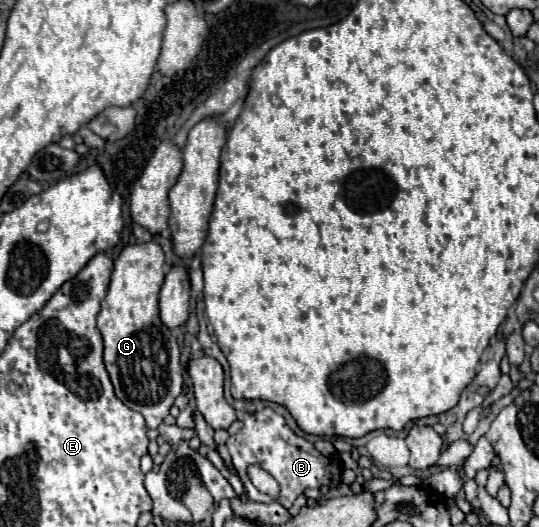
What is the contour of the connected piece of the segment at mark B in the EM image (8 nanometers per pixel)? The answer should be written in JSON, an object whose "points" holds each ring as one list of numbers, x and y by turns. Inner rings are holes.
{"points":[[262,408,256,412,246,412,242,416,242,428,238,430,238,434,230,436,226,442,226,448,230,450,232,456,232,464,238,470,238,476,248,492,248,498,254,502,270,502,272,498,262,494,260,490,254,488,254,484,250,484,248,472,246,468,256,464,262,470,266,470,268,474,272,474,276,478,276,482,280,484,280,496,278,502,284,508,290,508,294,504,294,500,306,490,306,488,320,488,320,486,338,486,342,480,342,468,338,464,336,458,328,458,322,456,306,438,296,436,286,420,276,414,272,408]]}

